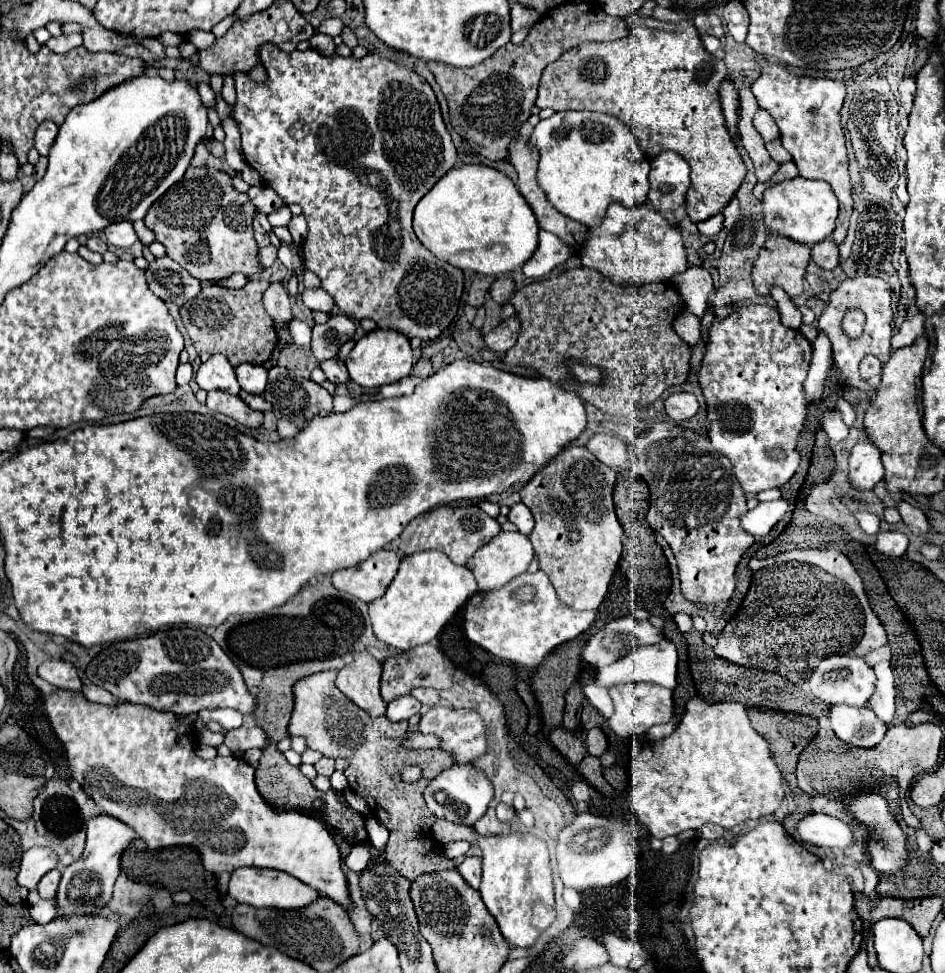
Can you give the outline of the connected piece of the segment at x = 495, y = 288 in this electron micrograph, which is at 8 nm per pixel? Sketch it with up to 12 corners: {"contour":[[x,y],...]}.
{"contour":[[496,279],[488,293],[500,305],[508,303],[514,291],[514,281]]}

